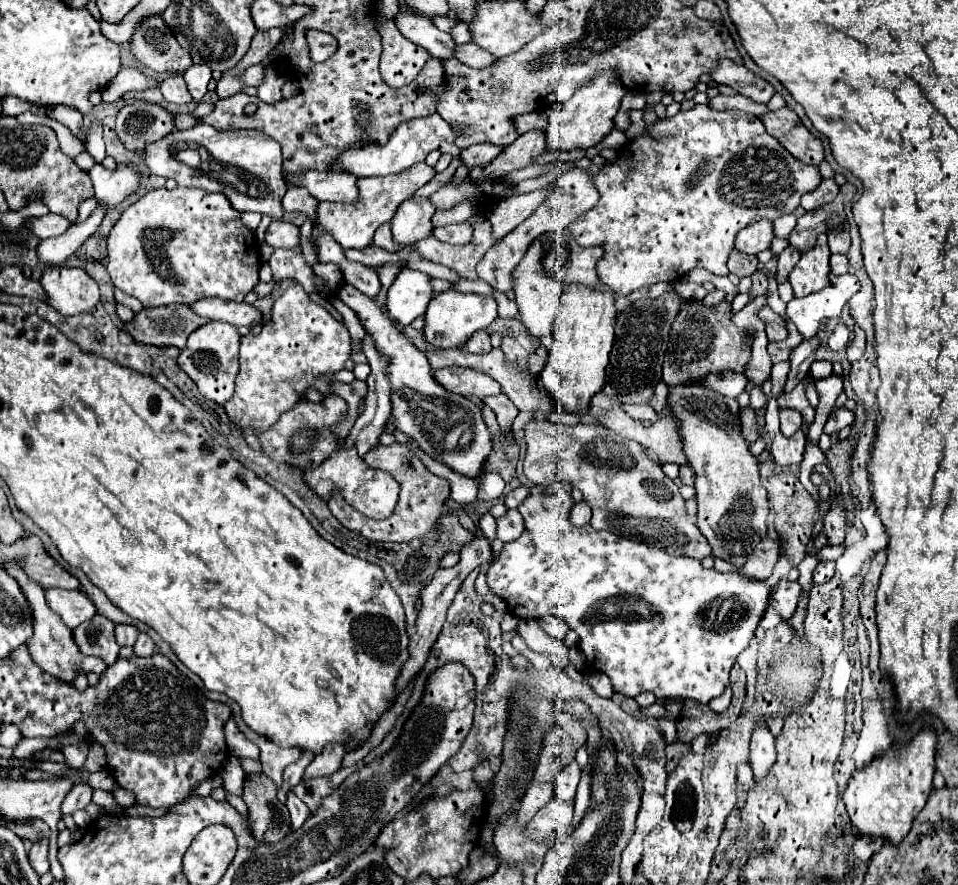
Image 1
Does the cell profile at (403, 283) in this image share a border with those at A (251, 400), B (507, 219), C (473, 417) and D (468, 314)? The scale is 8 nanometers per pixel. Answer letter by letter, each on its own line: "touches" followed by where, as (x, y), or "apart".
A: apart
B: apart
C: touches (388, 316)
D: touches (428, 303)

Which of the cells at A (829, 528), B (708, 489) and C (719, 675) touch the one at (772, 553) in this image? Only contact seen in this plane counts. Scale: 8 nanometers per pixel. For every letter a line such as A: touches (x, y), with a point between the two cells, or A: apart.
A: apart
B: touches (754, 549)
C: touches (749, 577)

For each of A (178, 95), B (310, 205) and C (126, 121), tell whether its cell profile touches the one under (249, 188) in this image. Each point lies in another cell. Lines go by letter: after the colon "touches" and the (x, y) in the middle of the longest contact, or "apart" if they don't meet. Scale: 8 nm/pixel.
A: apart
B: touches (282, 199)
C: touches (156, 140)

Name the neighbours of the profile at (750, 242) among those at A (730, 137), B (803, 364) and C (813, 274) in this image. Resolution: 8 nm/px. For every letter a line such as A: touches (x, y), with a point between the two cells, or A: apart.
A: touches (746, 226)
B: apart
C: apart

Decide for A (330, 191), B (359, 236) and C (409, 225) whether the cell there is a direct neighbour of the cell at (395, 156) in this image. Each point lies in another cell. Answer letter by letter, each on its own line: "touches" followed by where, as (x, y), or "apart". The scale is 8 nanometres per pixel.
A: touches (349, 173)
B: touches (392, 173)
C: apart

